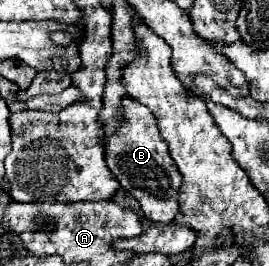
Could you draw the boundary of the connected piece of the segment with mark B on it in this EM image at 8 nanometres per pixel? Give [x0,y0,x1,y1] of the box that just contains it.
[104,97,182,225]

